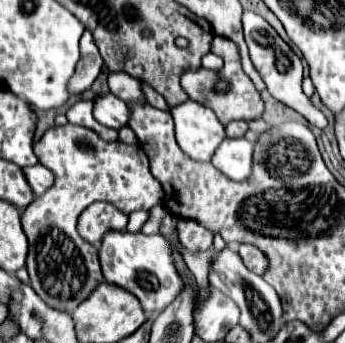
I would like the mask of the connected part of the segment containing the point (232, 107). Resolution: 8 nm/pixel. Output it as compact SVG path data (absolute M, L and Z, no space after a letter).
M214 36L212 52L224 60L224 66L218 72L212 72L206 68L196 68L196 70L186 70L180 74L180 84L182 84L184 92L188 94L188 98L214 110L214 114L218 116L218 120L222 120L222 124L228 124L230 120L254 120L254 118L262 116L262 112L264 112L262 98L260 98L258 90L254 88L252 80L246 74L242 74L236 44L224 36Z

